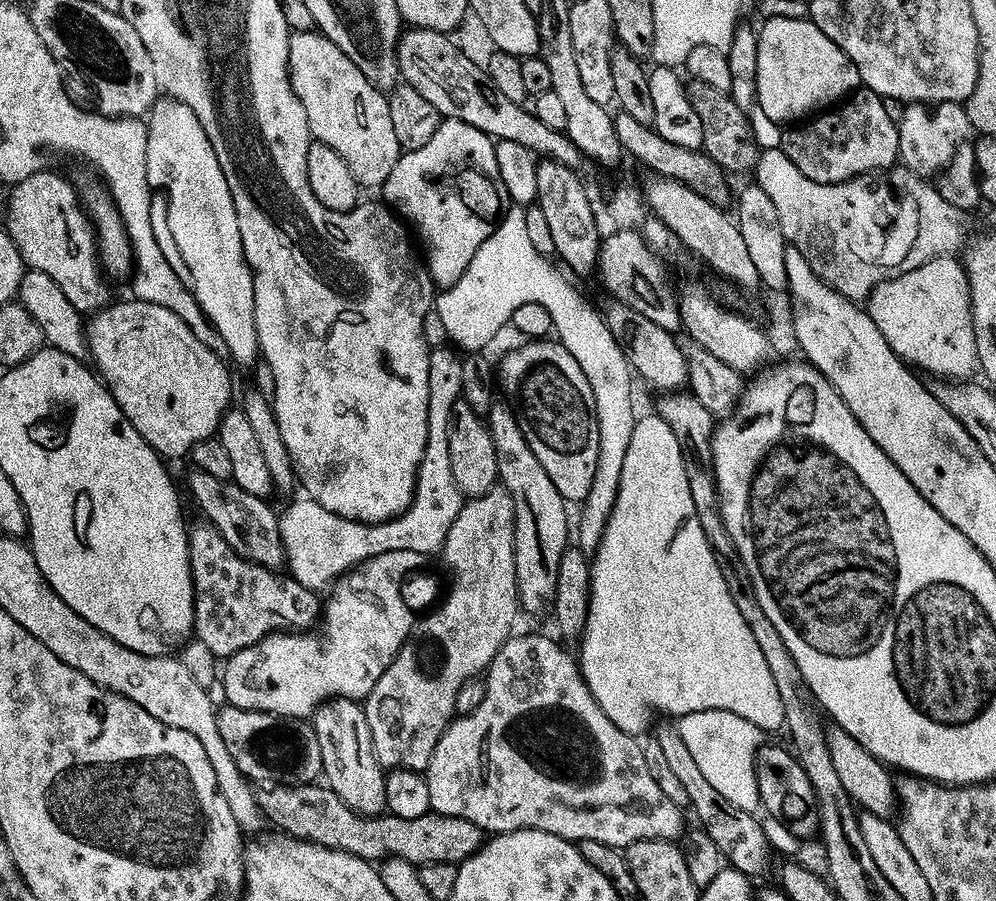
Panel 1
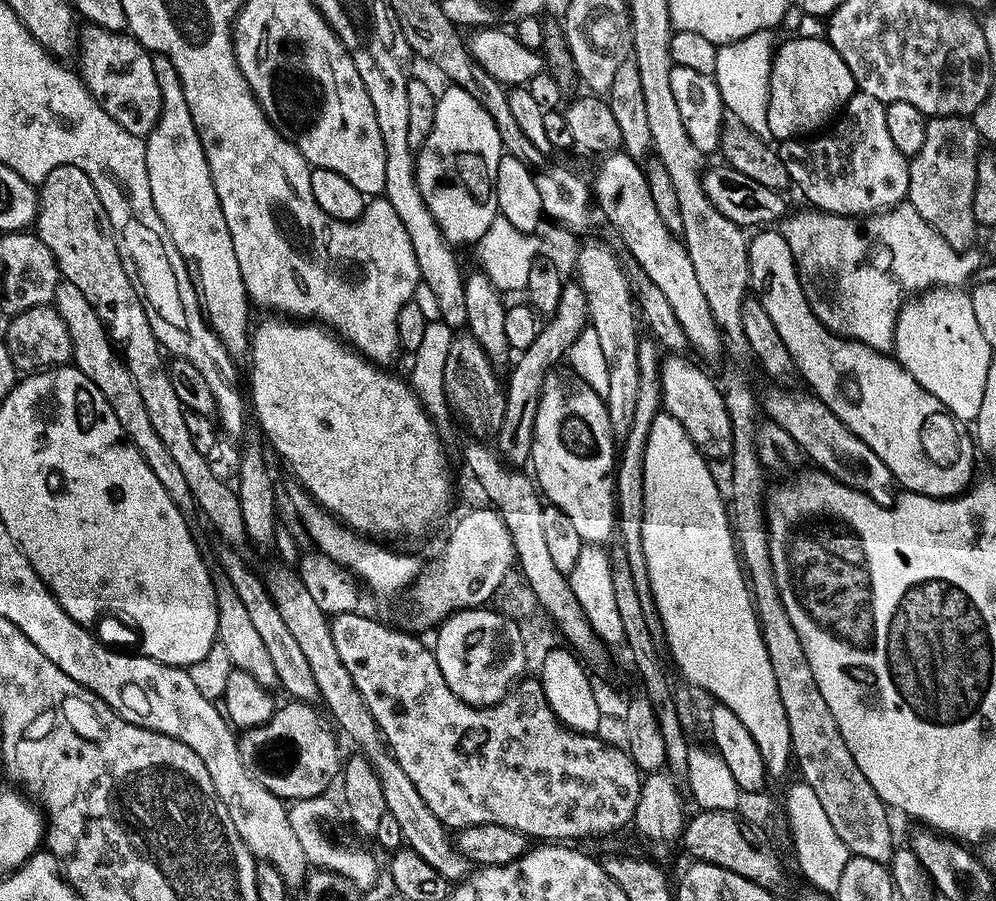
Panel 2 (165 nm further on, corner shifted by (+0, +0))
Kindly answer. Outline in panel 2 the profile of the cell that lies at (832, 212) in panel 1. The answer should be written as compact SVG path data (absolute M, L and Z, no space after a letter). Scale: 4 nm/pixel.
M907 202L897 204L896 207L888 208L884 212L875 212L873 216L861 216L859 218L855 216L835 216L832 212L821 212L819 210L807 211L796 213L793 211L791 214L785 215L784 219L779 221L778 230L784 235L790 246L790 254L796 263L796 272L800 276L802 290L806 294L810 310L818 318L818 322L825 324L837 336L842 336L845 340L857 340L866 346L877 348L882 353L887 353L893 347L896 338L896 319L909 298L921 292L927 292L929 288L960 288L980 268L980 256L976 253L976 250L952 248L950 242L946 242L946 238L942 238L942 234L938 234L938 230L930 227L926 218L922 218L922 214L918 214L918 210L914 210L912 205Z

